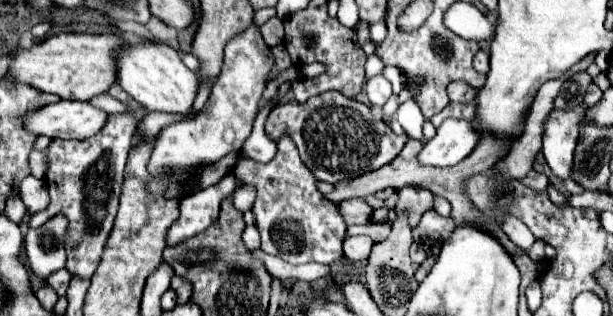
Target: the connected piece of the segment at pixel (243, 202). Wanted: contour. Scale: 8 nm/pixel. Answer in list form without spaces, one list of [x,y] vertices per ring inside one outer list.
[[[238,186],[232,194],[232,202],[234,208],[240,212],[248,212],[252,210],[252,202],[256,200],[256,190],[252,190],[252,186]]]

